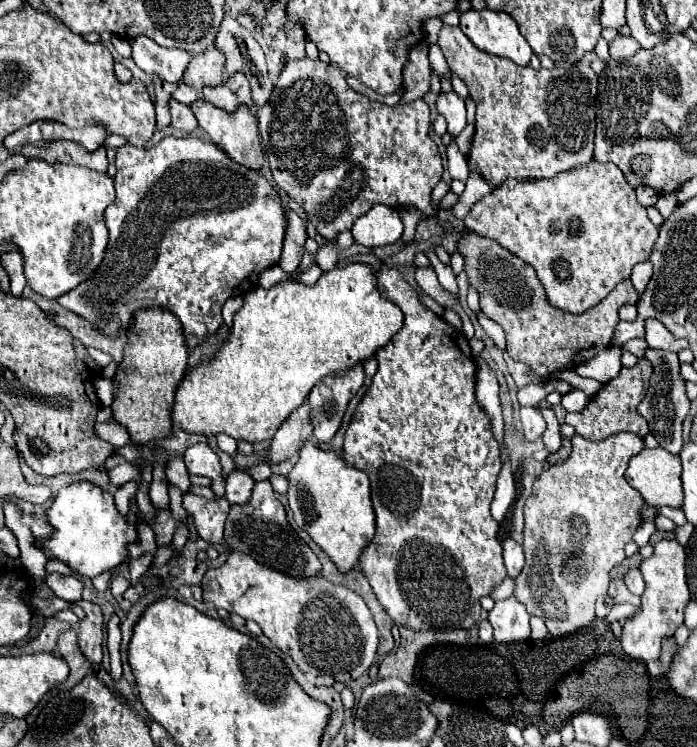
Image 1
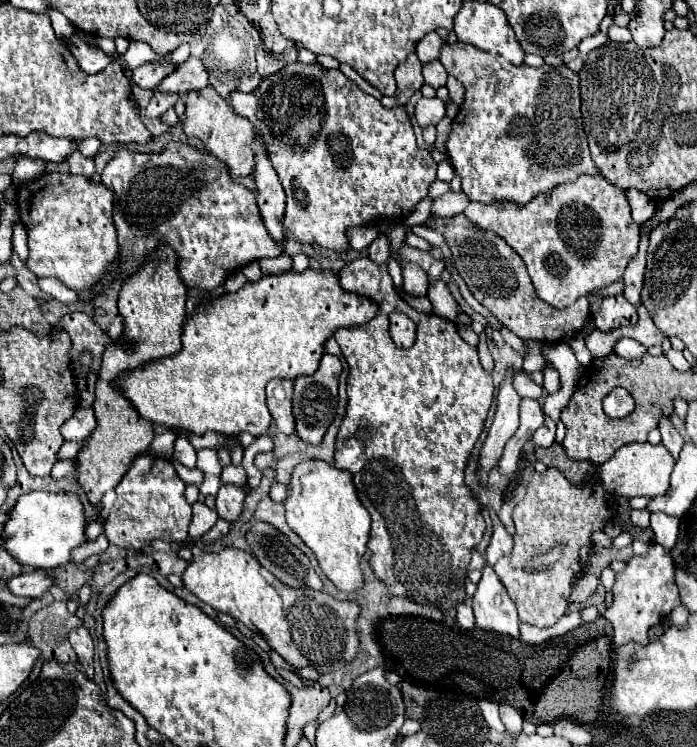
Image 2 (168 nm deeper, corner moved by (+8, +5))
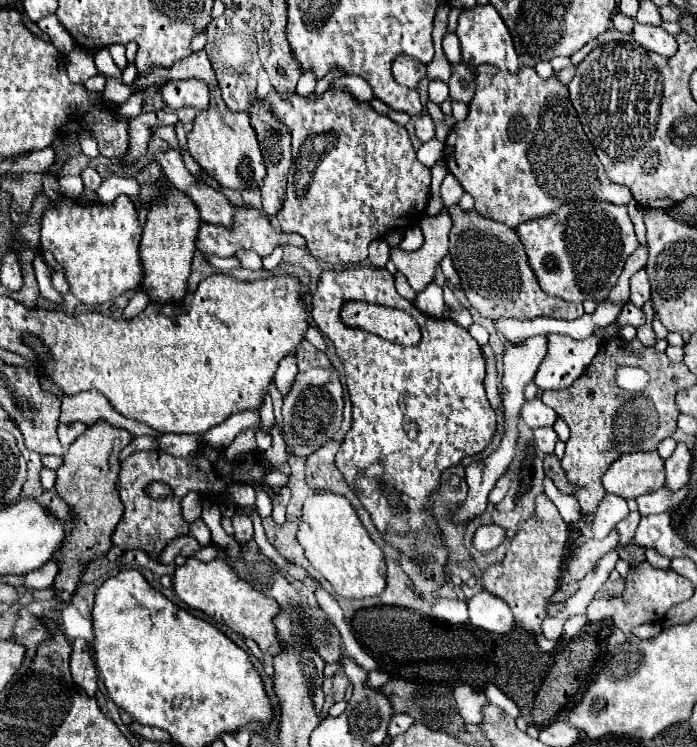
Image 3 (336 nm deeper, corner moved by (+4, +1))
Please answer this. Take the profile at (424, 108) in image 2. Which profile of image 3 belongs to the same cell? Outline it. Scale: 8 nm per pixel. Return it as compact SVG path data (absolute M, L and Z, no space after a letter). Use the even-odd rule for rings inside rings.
M426 114L426 116L420 116L418 120L416 120L416 138L420 140L420 142L428 142L428 140L432 140L434 138L434 122L432 122L432 118Z

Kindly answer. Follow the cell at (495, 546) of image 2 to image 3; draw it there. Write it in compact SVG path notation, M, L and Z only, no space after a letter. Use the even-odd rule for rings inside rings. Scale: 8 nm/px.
M484 524L484 526L480 526L474 532L472 544L474 544L476 550L488 552L488 550L494 550L502 540L504 540L504 530L500 526L496 526L496 524Z

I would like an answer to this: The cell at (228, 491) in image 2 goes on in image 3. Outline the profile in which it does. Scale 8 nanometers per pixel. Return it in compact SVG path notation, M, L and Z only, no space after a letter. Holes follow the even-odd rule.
M234 514L232 518L232 524L234 524L234 538L238 544L242 542L250 542L254 538L254 528L252 528L252 520L244 514Z

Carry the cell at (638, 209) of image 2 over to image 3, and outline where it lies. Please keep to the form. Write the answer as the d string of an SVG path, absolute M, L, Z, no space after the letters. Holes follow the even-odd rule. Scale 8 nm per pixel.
M478 66L476 70L476 96L472 98L470 114L464 122L452 126L446 140L446 164L448 170L462 184L464 192L474 198L474 210L490 220L502 222L510 228L518 224L548 216L562 204L574 204L578 200L606 200L612 204L628 204L632 194L608 180L594 146L586 138L582 124L568 100L566 86L556 76L542 80L534 68L522 66L518 74L500 70L496 66Z

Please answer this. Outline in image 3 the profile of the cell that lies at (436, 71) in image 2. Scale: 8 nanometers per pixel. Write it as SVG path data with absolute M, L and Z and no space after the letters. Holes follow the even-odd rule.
M438 80L430 82L428 98L430 98L430 102L434 102L434 104L438 104L438 106L440 106L440 104L448 98L448 86L446 86L444 82L438 82Z

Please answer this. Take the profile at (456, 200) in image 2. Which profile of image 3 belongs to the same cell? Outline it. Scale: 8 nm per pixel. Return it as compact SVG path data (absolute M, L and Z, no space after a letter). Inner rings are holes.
M444 208L438 216L422 216L420 228L424 234L424 244L416 252L404 252L398 246L392 246L392 262L408 278L410 286L416 292L422 292L436 274L442 258L448 254L448 234L452 220Z

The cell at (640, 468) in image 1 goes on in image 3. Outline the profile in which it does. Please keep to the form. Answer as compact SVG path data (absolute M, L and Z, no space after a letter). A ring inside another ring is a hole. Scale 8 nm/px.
M634 452L616 460L602 476L602 486L608 494L624 500L636 498L662 488L664 460L658 452Z

